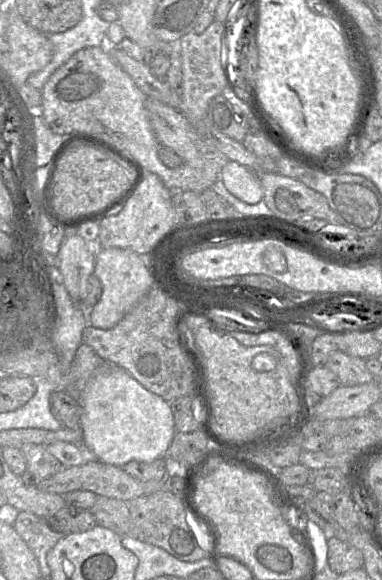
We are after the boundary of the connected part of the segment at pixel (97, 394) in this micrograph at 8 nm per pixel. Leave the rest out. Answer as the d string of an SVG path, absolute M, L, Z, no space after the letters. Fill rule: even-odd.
M121 367L91 376L81 393L80 429L83 445L105 464L123 467L129 462L153 462L168 456L176 433L169 402L148 391Z

